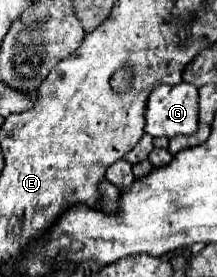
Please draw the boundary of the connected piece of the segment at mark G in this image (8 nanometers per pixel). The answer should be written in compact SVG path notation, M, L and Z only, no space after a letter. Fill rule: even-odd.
M192 84L156 86L148 98L146 134L174 138L198 130L198 88Z

